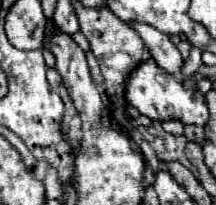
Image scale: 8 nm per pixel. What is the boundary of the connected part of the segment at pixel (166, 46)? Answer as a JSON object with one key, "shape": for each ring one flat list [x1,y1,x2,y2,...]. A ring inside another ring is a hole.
{"shape":[[128,22,128,24,130,24,130,28,134,28,138,32,138,36,142,38,150,56,156,60,156,64,162,70,166,70,168,74,180,72,184,60,182,60,178,48,170,42,170,36,166,36,164,32,158,32,150,24,138,24,138,22]]}

